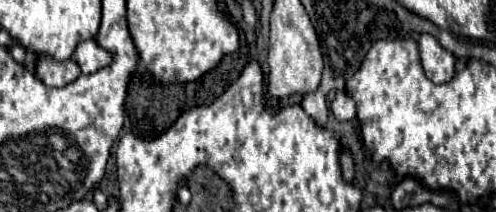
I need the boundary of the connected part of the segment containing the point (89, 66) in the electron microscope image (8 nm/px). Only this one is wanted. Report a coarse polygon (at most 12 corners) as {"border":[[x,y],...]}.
{"border":[[96,39],[78,43],[72,59],[82,73],[110,65],[114,55]]}

